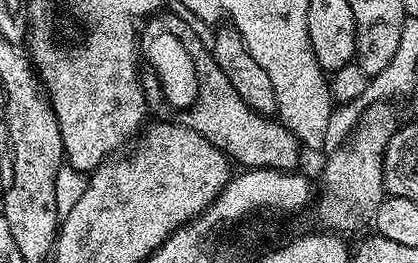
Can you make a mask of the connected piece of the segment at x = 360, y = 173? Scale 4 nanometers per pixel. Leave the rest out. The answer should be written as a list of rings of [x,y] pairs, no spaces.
[[[388,103],[370,104],[357,121],[351,139],[340,148],[330,151],[329,161],[321,172],[321,184],[325,187],[325,197],[317,212],[326,224],[326,229],[346,234],[352,228],[374,219],[387,193],[383,182],[383,162],[389,139],[397,133],[399,121],[393,117]]]

